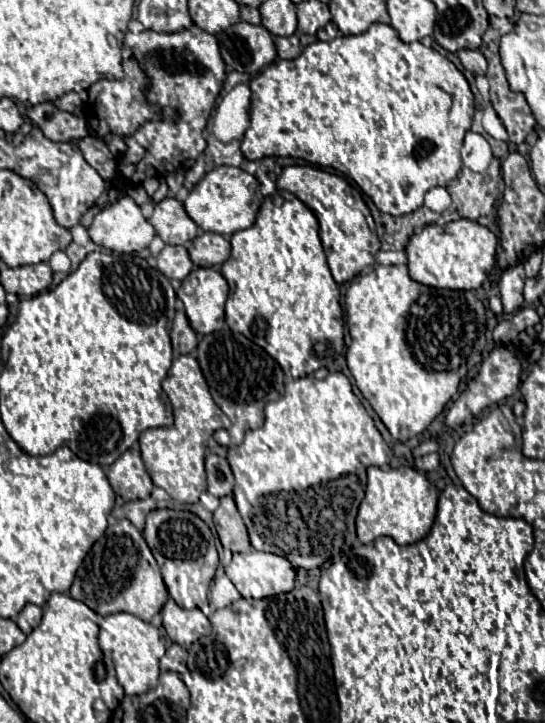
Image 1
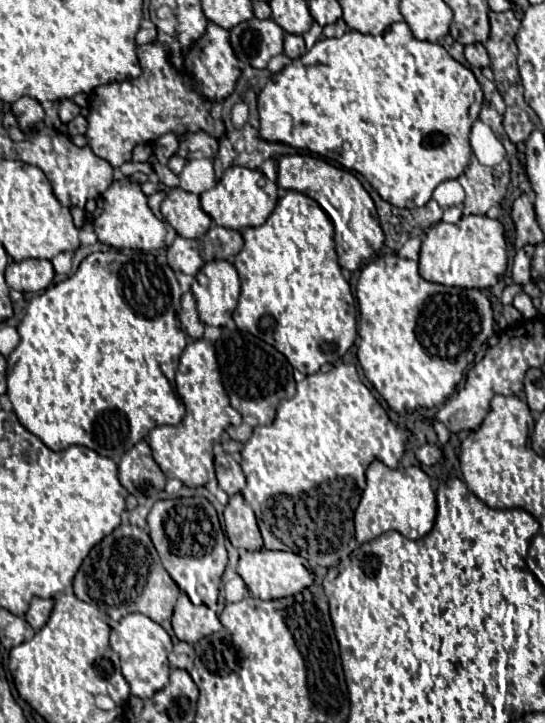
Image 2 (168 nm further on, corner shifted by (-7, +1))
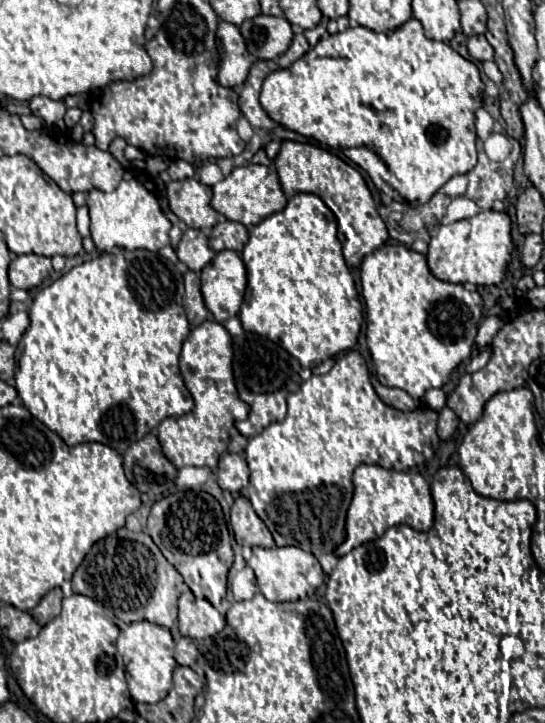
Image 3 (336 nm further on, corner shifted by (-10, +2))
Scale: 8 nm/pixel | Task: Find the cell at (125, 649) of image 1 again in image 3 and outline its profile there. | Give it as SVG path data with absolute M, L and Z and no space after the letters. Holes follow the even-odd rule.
M146 620L142 622L132 622L126 630L120 632L118 642L116 642L118 652L124 658L126 666L126 680L128 680L128 690L134 702L146 702L146 704L156 704L168 696L172 690L172 672L176 668L174 660L174 640L168 628L150 624Z

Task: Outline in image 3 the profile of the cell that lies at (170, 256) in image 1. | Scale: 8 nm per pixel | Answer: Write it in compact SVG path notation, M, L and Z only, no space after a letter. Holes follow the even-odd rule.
M186 228L182 234L182 240L176 248L176 254L190 270L200 272L214 258L216 252L208 246L208 238L202 230Z

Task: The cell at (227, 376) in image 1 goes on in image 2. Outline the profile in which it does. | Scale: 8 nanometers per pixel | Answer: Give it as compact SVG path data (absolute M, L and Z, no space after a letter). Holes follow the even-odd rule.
M223 329L219 341L215 343L215 353L217 353L217 363L219 363L219 373L221 373L221 379L223 379L223 387L229 395L231 407L235 411L239 411L242 417L242 423L237 427L229 427L227 433L231 439L245 442L251 437L253 429L257 425L271 425L273 423L275 411L277 411L277 405L279 405L281 399L293 397L293 393L295 393L293 367L289 365L289 361L275 347L271 347L269 343L265 343L265 341L261 341L261 339L257 339L249 333L243 333L239 329L235 329L235 331Z

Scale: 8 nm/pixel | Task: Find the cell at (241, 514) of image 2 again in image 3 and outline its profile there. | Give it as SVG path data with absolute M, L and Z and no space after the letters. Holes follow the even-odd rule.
M244 496L236 498L236 502L230 510L230 518L232 518L234 538L240 546L250 546L250 548L254 548L254 546L274 548L276 546L272 540L272 534L268 532L266 524L254 512L248 498L244 498Z

